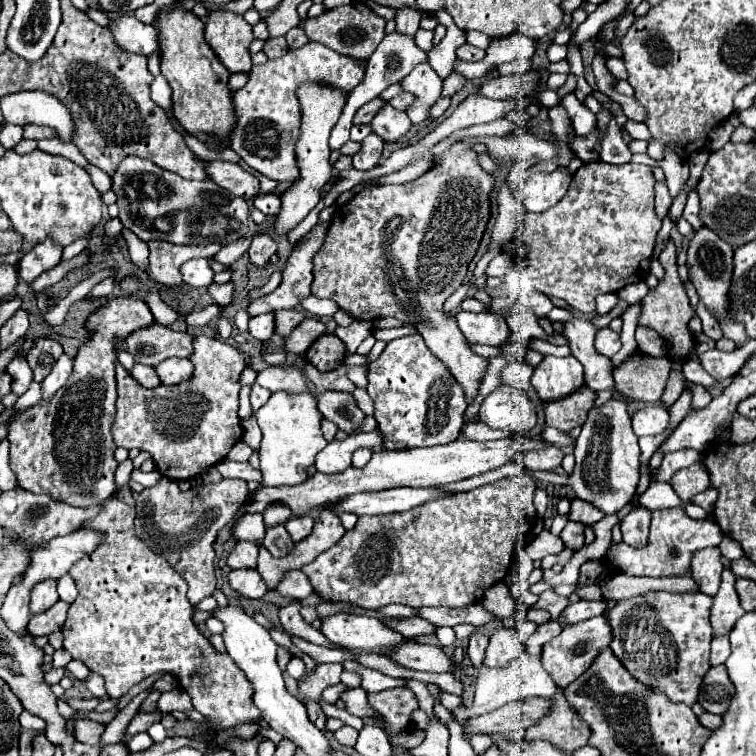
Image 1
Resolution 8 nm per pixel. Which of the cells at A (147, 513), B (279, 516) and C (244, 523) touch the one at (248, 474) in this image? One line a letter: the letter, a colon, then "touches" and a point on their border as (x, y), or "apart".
A: touches (236, 478)
B: apart
C: apart

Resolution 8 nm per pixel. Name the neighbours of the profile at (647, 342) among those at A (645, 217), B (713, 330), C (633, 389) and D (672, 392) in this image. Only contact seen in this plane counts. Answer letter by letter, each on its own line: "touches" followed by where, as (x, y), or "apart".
A: apart
B: apart
C: touches (650, 355)
D: apart

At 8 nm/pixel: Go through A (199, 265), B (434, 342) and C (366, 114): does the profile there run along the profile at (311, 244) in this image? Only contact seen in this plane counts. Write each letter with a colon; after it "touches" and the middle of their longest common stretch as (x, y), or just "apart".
A: apart
B: touches (314, 256)
C: apart

